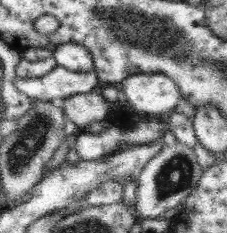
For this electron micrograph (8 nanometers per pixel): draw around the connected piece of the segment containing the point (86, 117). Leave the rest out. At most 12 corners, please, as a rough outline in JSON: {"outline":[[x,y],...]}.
{"outline":[[100,93],[70,95],[58,104],[79,130],[107,113]]}

